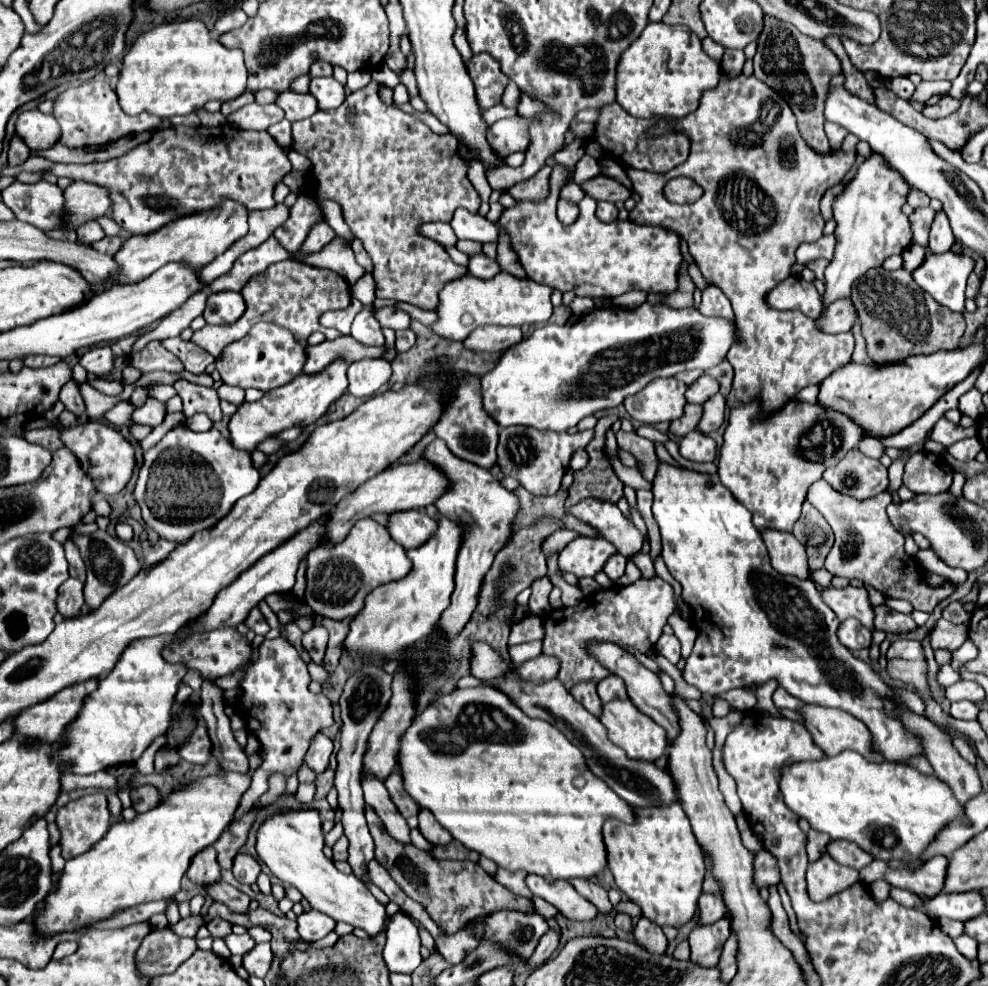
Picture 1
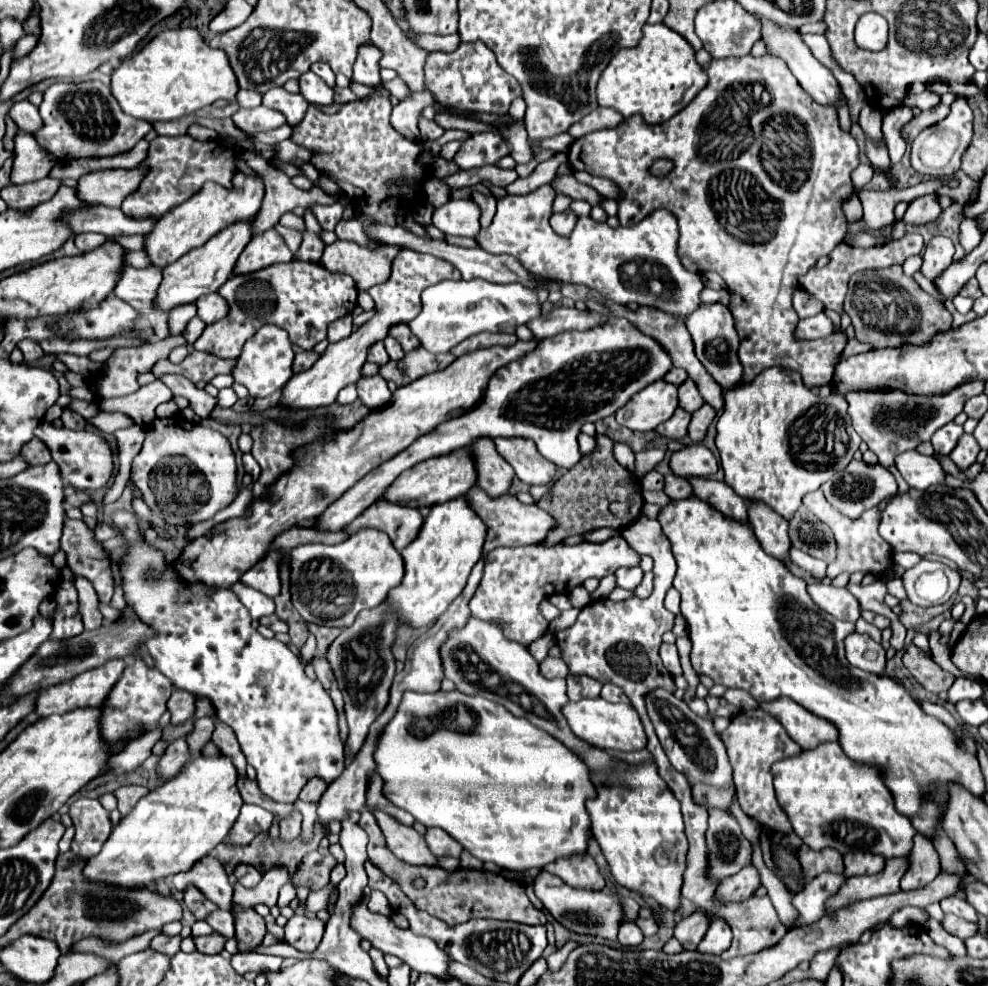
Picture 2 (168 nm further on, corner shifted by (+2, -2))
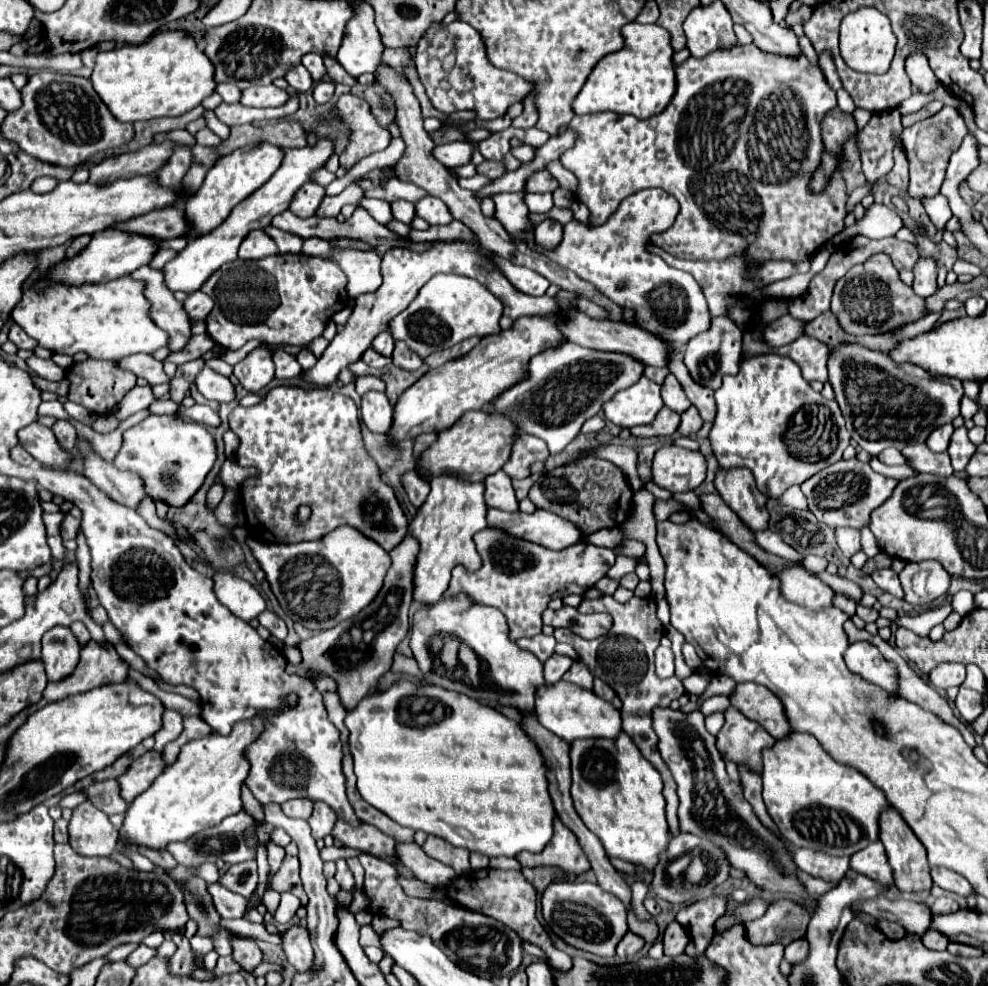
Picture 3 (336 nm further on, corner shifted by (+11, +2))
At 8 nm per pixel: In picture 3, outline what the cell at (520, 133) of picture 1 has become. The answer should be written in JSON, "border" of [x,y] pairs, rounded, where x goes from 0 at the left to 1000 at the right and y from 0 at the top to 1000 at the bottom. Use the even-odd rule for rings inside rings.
{"border":[[[461,142],[461,144],[452,144],[452,146],[440,148],[438,156],[452,170],[461,170],[461,168],[469,168],[469,166],[477,164],[479,152],[481,152],[481,146],[479,144]]]}

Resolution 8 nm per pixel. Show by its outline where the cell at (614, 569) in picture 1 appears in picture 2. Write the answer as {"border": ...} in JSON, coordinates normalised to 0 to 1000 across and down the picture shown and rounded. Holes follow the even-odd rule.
{"border":[[[628,576],[623,580],[626,594],[634,596],[634,598],[642,598],[650,590],[650,584],[652,584],[650,576]]]}

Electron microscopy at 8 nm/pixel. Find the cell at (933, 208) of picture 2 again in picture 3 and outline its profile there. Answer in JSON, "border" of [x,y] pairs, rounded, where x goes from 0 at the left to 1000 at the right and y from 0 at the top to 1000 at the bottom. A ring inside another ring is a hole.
{"border":[[[954,108],[946,118],[926,124],[924,128],[914,132],[912,146],[914,146],[916,158],[920,162],[922,187],[920,187],[918,195],[922,201],[934,203],[934,201],[944,201],[950,197],[961,158],[973,148],[977,138],[979,138],[979,128],[975,124],[975,118],[965,108]]]}

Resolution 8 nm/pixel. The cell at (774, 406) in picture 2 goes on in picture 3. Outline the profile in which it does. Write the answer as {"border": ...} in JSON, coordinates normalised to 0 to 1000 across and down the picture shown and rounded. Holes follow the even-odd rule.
{"border":[[[786,359],[762,361],[750,367],[750,373],[744,381],[734,381],[730,394],[724,398],[726,422],[718,438],[718,448],[722,454],[728,473],[738,475],[758,475],[764,483],[766,495],[774,505],[788,505],[799,493],[813,491],[823,481],[831,479],[839,471],[845,471],[853,465],[853,456],[859,452],[859,438],[855,426],[845,406],[833,404],[825,398],[819,387],[811,381],[811,375],[801,363]]]}

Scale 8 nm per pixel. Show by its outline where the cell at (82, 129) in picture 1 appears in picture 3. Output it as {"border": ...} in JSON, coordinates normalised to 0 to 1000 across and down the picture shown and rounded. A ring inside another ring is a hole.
{"border":[[[39,71],[29,79],[27,87],[21,91],[21,97],[21,112],[7,116],[1,134],[5,140],[17,144],[21,152],[37,162],[74,170],[100,154],[118,150],[135,142],[135,126],[120,124],[110,114],[90,79]]]}

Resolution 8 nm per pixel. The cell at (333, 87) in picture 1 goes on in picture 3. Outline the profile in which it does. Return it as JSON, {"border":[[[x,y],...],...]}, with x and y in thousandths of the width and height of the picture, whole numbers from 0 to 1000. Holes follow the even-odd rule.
{"border":[[[307,65],[299,67],[297,71],[293,71],[293,75],[288,77],[288,81],[293,83],[293,87],[297,87],[301,93],[311,93],[317,87],[315,75],[311,73],[311,69]]]}

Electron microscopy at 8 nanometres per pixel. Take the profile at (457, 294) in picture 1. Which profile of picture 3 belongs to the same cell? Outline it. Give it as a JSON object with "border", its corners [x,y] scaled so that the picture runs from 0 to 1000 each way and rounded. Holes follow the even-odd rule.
{"border":[[[444,278],[424,294],[422,302],[402,318],[398,327],[394,327],[394,335],[400,345],[412,347],[412,351],[430,365],[434,359],[461,351],[475,341],[505,339],[507,320],[509,308],[483,284],[463,278]]]}

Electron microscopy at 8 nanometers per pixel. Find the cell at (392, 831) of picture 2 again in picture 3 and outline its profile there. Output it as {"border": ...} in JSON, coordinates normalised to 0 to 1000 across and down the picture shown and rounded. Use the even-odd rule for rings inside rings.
{"border":[[[402,854],[400,864],[402,864],[404,872],[420,886],[420,890],[424,890],[430,897],[444,899],[444,897],[450,897],[450,895],[459,895],[456,890],[463,888],[456,878],[450,878],[448,874],[438,872],[420,854],[412,854],[412,856]]]}

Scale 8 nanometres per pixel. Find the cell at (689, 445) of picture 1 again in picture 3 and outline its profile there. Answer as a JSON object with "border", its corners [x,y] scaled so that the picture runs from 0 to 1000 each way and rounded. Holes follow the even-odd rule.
{"border":[[[671,452],[661,465],[661,487],[677,499],[703,497],[716,481],[716,467],[707,456]]]}

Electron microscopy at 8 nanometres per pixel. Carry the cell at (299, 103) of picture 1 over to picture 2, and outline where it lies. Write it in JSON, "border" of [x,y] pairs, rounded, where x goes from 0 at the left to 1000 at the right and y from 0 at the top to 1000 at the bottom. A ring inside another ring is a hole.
{"border":[[[275,89],[275,91],[271,91],[265,97],[265,105],[269,110],[285,114],[289,118],[289,122],[291,122],[294,128],[300,128],[308,120],[308,116],[312,112],[312,103],[304,95],[294,95],[287,89]]]}

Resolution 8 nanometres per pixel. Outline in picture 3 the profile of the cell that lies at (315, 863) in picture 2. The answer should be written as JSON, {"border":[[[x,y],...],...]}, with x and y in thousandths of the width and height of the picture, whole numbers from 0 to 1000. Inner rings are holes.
{"border":[[[290,868],[286,878],[282,880],[282,884],[278,886],[276,895],[274,895],[276,903],[293,903],[295,907],[299,907],[305,917],[311,917],[311,909],[307,905],[305,899],[305,890],[303,890],[303,870],[301,868]]]}

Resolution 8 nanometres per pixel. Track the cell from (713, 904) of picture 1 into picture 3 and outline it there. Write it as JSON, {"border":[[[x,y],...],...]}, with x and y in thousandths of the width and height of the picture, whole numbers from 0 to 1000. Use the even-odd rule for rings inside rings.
{"border":[[[685,933],[675,937],[675,941],[671,945],[671,957],[673,957],[673,968],[677,968],[677,970],[685,970],[685,968],[693,966],[693,959],[697,957],[697,947],[695,947],[693,939],[687,937]]]}

